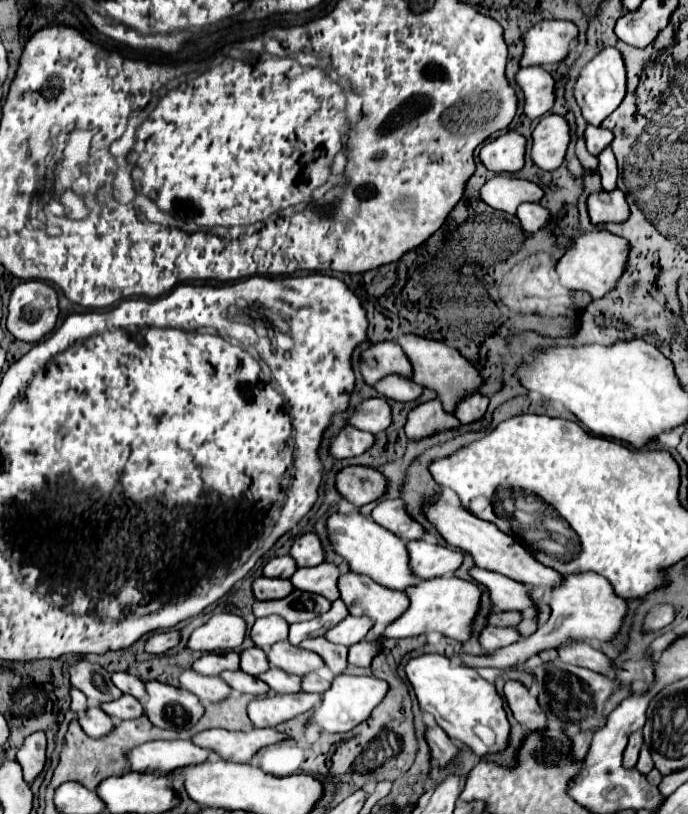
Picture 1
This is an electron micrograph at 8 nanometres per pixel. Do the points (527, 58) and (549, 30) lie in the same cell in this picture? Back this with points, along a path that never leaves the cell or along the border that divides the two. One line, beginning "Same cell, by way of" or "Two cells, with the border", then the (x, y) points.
Same cell, by way of (542, 46)

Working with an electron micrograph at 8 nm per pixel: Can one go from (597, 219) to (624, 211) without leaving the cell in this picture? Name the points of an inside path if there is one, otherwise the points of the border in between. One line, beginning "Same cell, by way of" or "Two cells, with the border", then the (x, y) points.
Same cell, by way of (610, 211)

